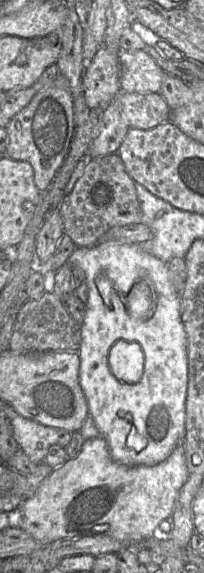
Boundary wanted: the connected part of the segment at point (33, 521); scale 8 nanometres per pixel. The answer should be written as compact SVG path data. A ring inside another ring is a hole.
M103 436L85 440L80 453L54 468L34 494L20 505L21 525L35 540L48 544L60 539L105 535L120 541L141 541L153 536L159 524L171 517L179 492L188 479L188 467L182 443L162 462L152 466L126 466L115 462ZM108 524L109 529L98 534L96 525Z

